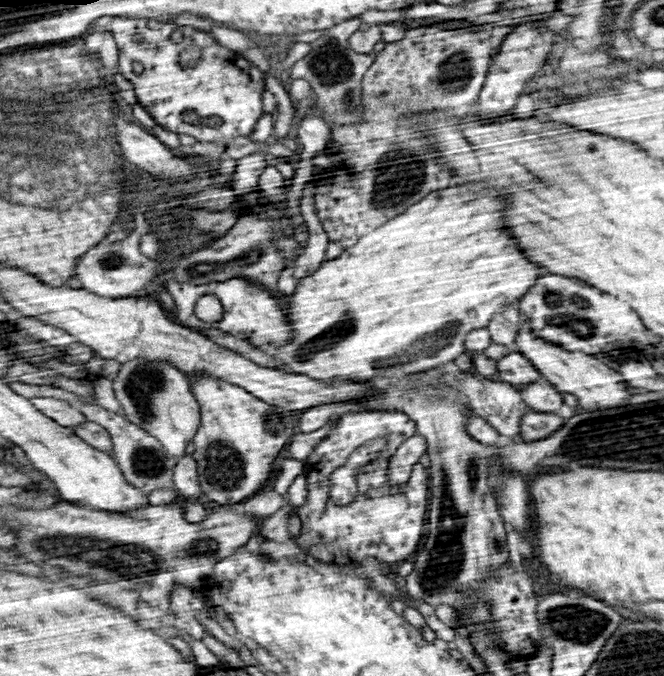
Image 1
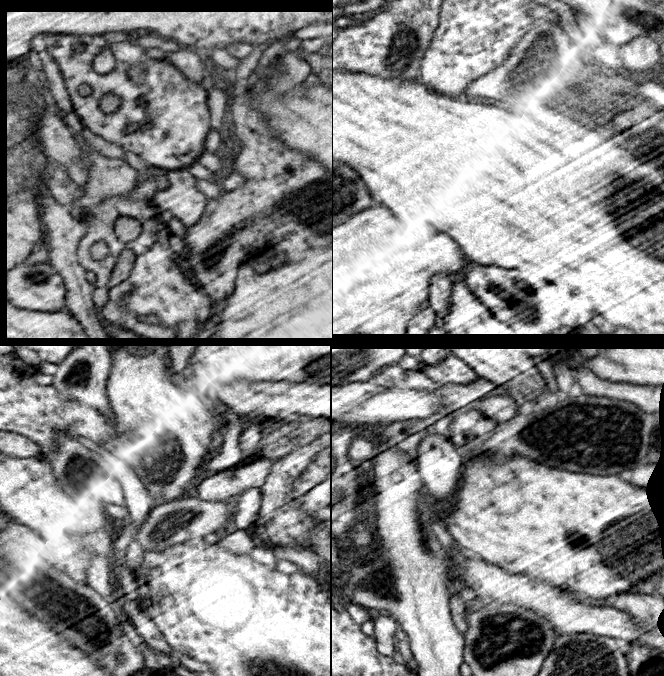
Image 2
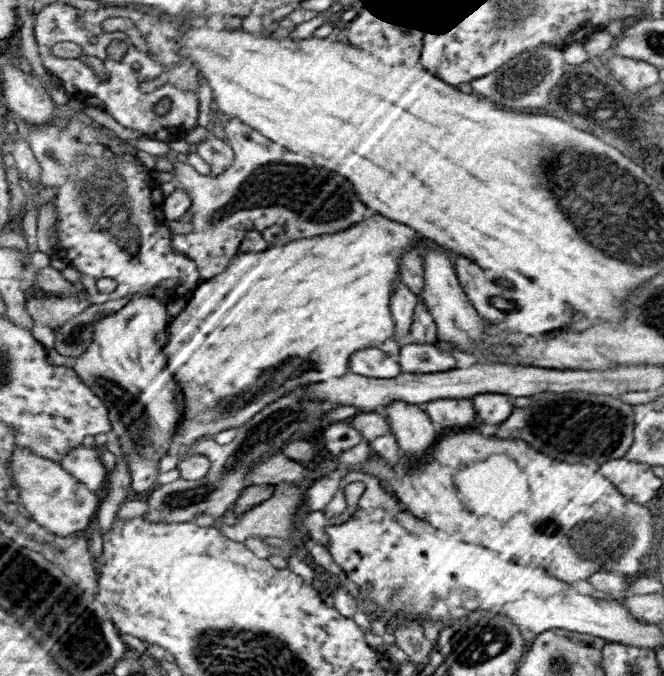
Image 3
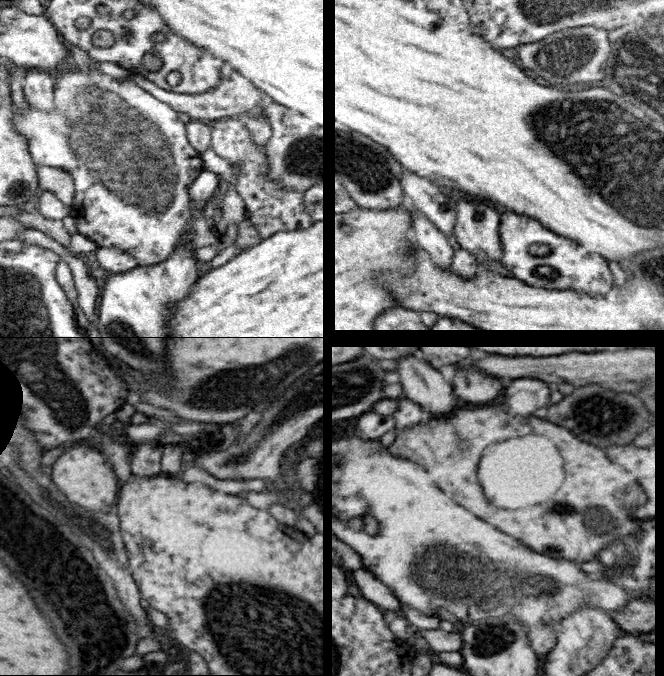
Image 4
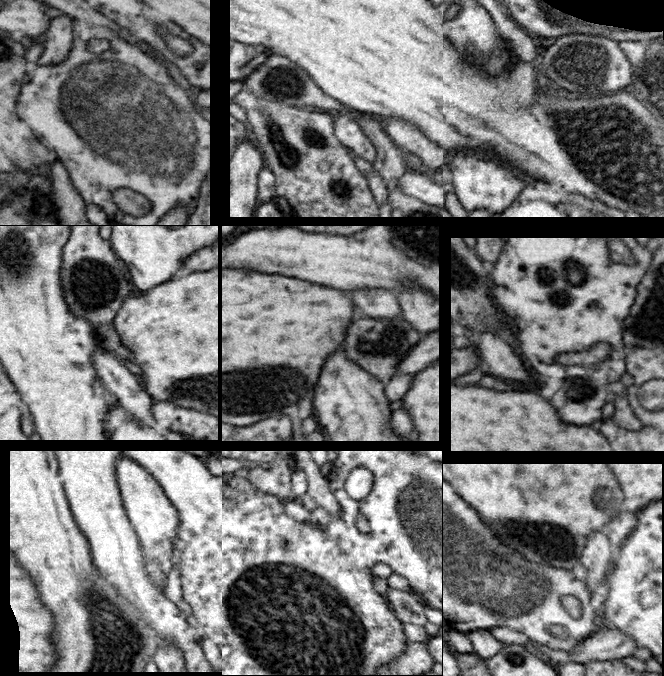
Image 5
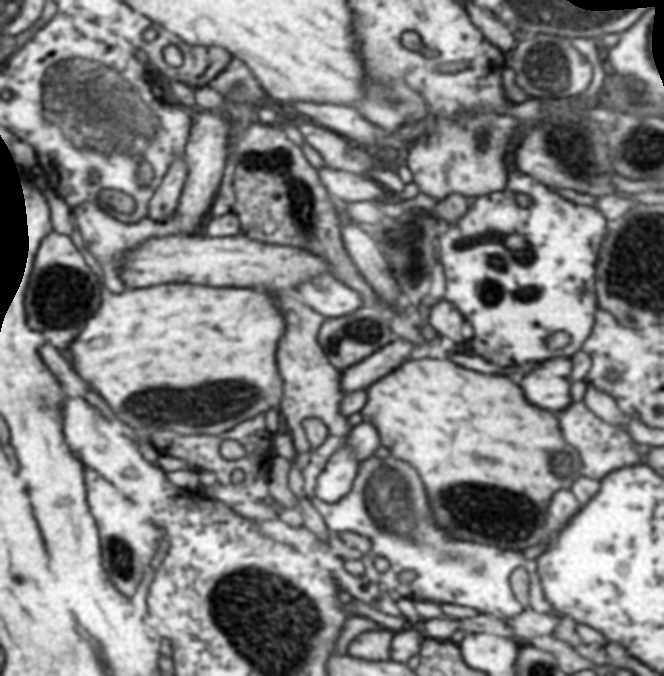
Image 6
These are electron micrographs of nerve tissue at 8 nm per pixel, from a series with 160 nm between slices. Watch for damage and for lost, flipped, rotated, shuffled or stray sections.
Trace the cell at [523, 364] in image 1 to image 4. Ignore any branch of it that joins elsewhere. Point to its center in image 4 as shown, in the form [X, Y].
[439, 351]

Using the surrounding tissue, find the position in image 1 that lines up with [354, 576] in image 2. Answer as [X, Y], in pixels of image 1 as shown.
[408, 568]

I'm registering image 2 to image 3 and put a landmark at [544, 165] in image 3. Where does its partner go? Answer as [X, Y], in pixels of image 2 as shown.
[554, 155]

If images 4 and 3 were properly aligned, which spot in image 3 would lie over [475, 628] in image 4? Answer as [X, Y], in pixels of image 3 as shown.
[448, 640]

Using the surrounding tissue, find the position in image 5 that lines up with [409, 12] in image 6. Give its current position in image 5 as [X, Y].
[443, 7]

